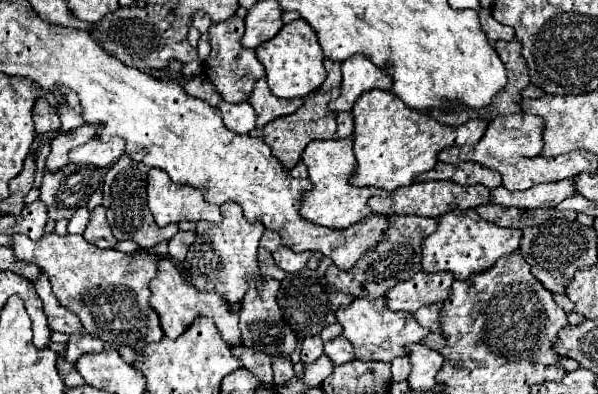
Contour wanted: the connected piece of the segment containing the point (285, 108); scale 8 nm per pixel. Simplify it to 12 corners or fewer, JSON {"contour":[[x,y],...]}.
{"contour":[[265,78],[257,80],[247,102],[255,108],[257,128],[289,116],[301,98],[271,96]]}

